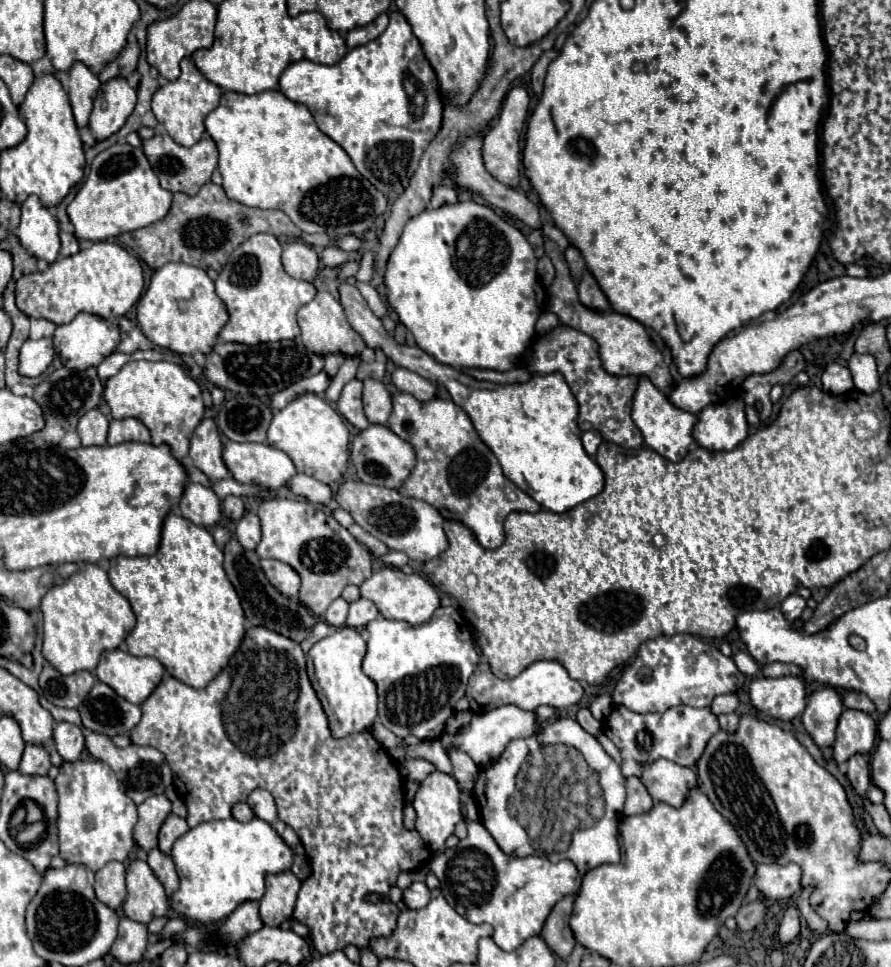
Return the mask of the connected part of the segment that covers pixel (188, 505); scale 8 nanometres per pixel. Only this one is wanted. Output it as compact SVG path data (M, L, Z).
M188 483L180 501L180 513L198 527L212 527L220 521L222 507L212 489L202 487L200 483Z

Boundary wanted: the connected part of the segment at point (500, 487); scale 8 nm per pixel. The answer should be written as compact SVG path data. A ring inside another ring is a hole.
M396 393L386 427L414 445L416 451L416 467L400 493L430 503L444 519L464 523L482 547L498 549L504 545L504 521L510 513L532 513L532 497L504 477L498 459L478 437L470 417L452 401L430 399L422 403L408 393ZM508 491L514 493L512 499Z

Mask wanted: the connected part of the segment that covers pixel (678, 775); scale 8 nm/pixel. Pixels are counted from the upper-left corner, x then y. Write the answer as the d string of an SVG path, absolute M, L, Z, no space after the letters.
M658 759L650 765L644 765L642 783L648 787L654 801L682 807L690 791L698 785L698 779L692 769L666 759Z

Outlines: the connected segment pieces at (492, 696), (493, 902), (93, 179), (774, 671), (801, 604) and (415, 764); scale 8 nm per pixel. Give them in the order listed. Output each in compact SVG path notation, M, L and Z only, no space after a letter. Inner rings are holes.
M482 657L478 669L470 677L466 699L470 701L472 713L484 713L488 709L496 709L496 707L502 707L502 705L508 705L508 703L518 705L518 707L528 709L528 711L534 711L540 705L552 705L556 709L566 709L566 707L578 703L582 693L584 691L582 691L580 683L574 681L558 661L536 661L530 667L526 667L514 679L498 679L490 671L488 661Z
M466 821L468 823L468 837L462 839L458 843L458 847L454 849L446 849L446 851L438 851L432 853L432 863L428 861L430 871L438 877L440 881L440 889L446 897L446 901L470 923L488 923L494 927L494 943L504 949L504 951L514 951L516 947L520 947L528 937L534 937L540 933L548 913L552 911L552 907L566 895L570 893L578 893L580 889L580 881L582 875L578 873L578 869L574 867L572 861L560 861L560 863L550 863L546 857L538 857L538 855L528 855L528 857L514 857L514 855L506 855L496 841L492 839L492 835L476 821Z
M114 143L94 159L90 175L68 205L67 214L78 239L106 241L164 219L170 203L172 193L160 187L144 151L128 143Z
M770 663L762 667L762 675L764 677L784 677L784 675L794 675L800 677L800 669L796 665L788 665L788 663Z
M792 593L788 599L784 599L780 609L784 611L784 615L788 615L788 619L796 621L800 617L800 613L804 611L804 607L806 607L806 601L798 593Z
M406 759L400 765L400 773L404 775L406 781L424 781L430 773L434 771L434 765L424 761L424 759Z

